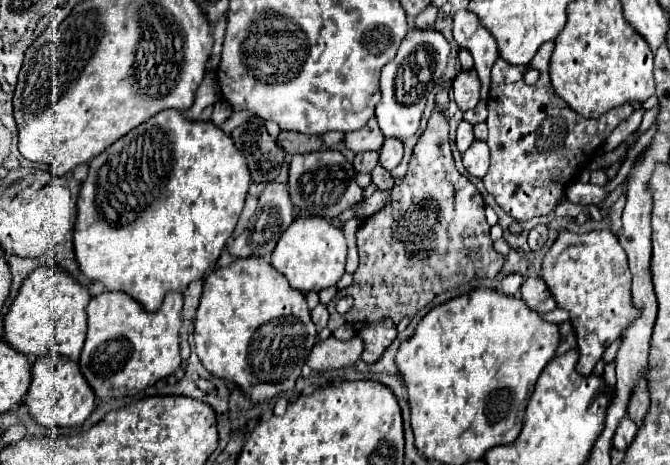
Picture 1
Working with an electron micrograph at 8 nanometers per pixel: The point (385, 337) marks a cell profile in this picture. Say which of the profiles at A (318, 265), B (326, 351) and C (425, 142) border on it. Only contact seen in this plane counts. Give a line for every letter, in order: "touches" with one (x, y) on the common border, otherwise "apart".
A: apart
B: touches (363, 343)
C: touches (381, 319)

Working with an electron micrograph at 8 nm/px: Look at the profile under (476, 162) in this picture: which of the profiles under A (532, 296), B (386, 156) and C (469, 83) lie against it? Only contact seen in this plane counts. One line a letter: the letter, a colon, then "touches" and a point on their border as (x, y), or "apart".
A: apart
B: apart
C: apart

